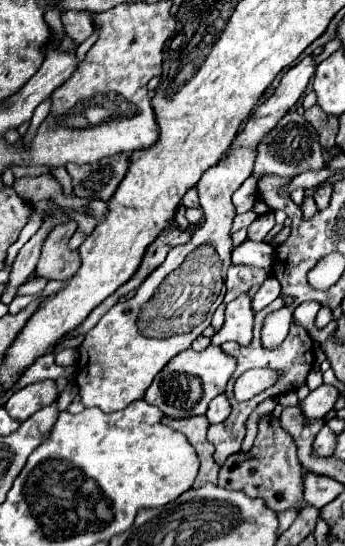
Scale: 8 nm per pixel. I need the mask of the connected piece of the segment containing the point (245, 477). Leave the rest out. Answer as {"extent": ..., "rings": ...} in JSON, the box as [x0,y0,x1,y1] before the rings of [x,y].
{"extent":[219,414,303,512],"rings":[[[265,414],[259,420],[259,432],[255,444],[249,452],[231,454],[219,470],[219,486],[229,490],[241,490],[251,498],[263,498],[269,508],[281,512],[285,508],[301,508],[303,502],[303,474],[301,464],[297,460],[297,446],[289,432],[285,432],[279,424],[279,418],[273,414]]]}

